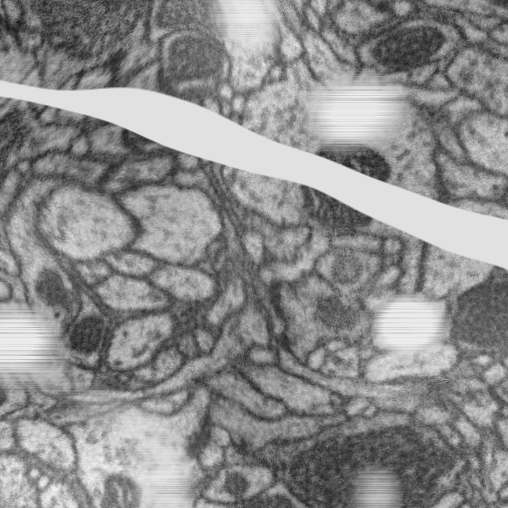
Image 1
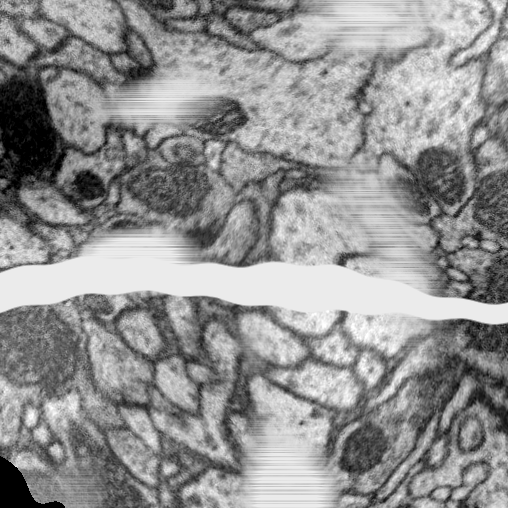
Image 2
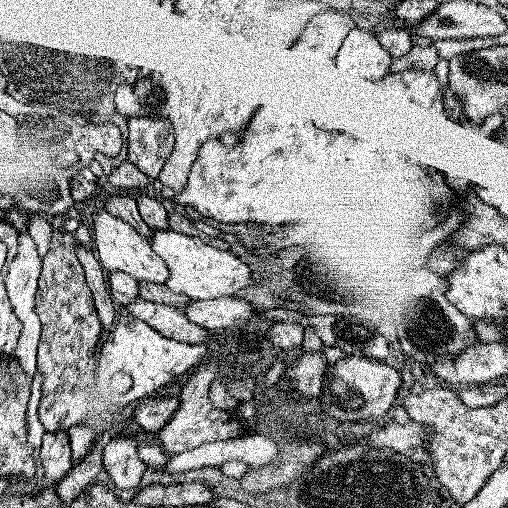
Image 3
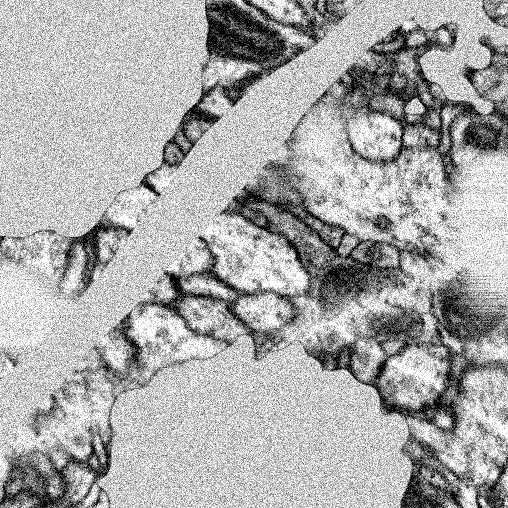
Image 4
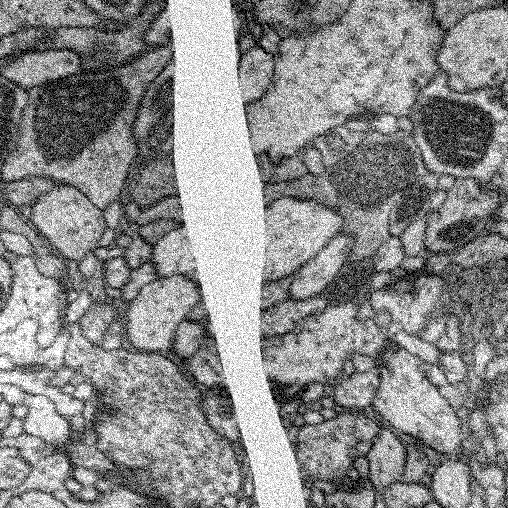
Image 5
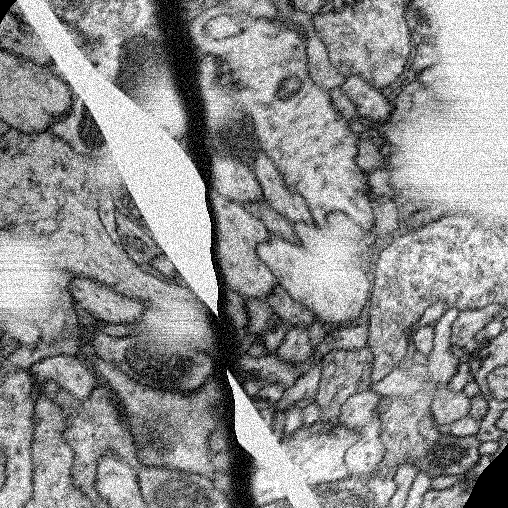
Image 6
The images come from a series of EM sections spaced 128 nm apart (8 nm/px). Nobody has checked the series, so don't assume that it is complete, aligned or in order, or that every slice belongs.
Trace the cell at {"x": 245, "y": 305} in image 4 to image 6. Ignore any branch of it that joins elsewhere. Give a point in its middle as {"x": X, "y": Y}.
{"x": 232, "y": 177}

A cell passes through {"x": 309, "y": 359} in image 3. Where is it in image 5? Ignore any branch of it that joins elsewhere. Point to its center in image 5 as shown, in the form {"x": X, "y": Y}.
{"x": 413, "y": 237}

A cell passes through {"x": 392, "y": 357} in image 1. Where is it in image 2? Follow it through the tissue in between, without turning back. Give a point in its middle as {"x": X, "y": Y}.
{"x": 37, "y": 196}

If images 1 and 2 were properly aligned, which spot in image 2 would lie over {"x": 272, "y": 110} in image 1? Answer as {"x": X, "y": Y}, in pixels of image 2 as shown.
{"x": 335, "y": 124}

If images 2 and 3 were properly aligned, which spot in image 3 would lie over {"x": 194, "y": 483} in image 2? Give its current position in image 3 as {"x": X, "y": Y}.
{"x": 147, "y": 474}

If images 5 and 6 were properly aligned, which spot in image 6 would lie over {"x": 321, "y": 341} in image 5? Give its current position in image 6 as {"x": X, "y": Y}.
{"x": 308, "y": 158}

